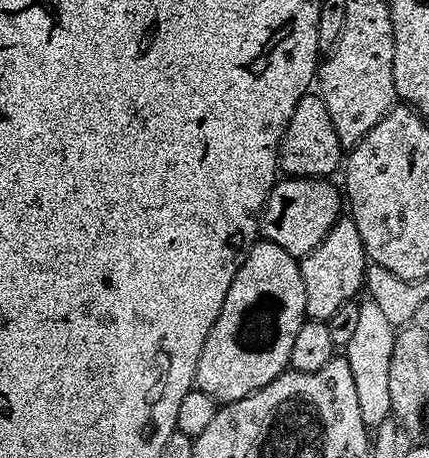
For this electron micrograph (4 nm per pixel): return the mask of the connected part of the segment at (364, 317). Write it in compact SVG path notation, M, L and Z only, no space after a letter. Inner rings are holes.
M360 305L360 317L352 340L344 347L348 368L352 368L352 380L356 380L356 400L360 400L360 416L368 428L376 428L391 417L388 400L388 367L392 364L392 344L396 328L380 311L369 305Z

